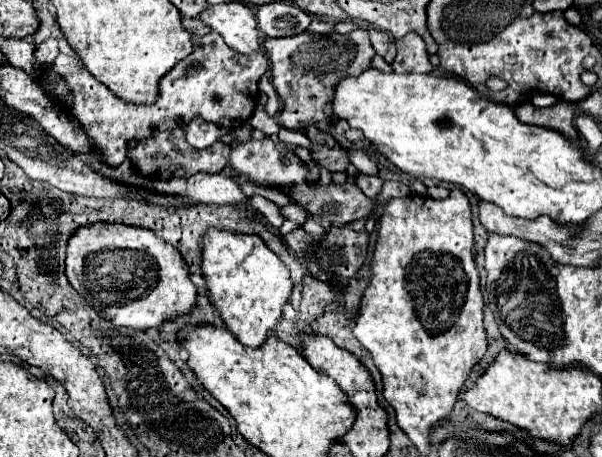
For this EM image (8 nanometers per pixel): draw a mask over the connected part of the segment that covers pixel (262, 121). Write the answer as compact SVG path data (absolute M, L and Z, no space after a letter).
M256 107L254 113L252 113L252 117L248 119L248 123L250 123L254 129L260 129L264 135L274 135L274 133L278 133L278 129L280 129L280 125L276 123L276 119L274 119L272 115L268 115L268 113L264 111L264 107Z

